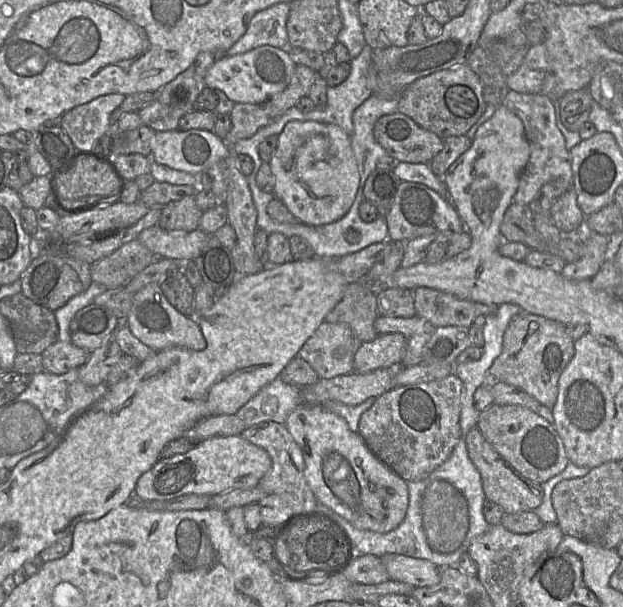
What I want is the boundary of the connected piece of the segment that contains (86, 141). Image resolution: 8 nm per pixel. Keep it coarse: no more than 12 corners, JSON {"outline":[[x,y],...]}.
{"outline":[[106,94],[62,115],[77,151],[113,130],[124,94]]}

